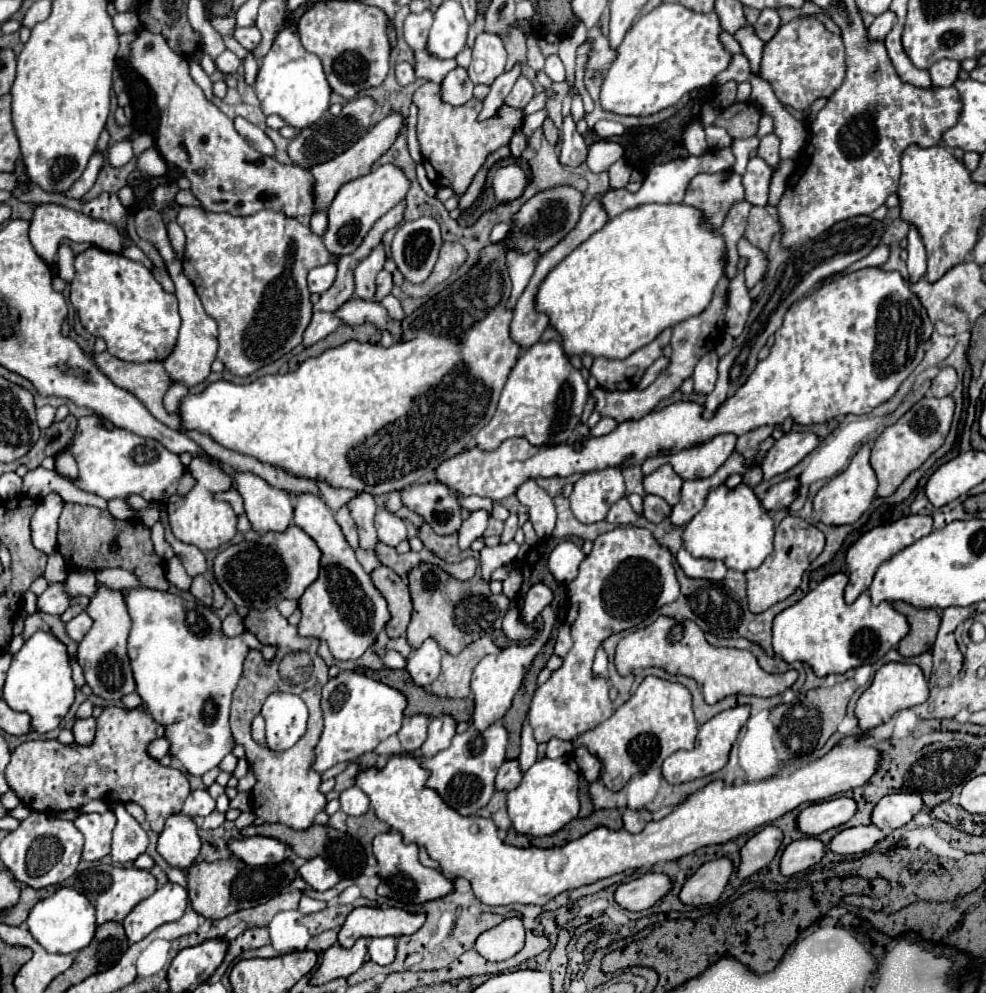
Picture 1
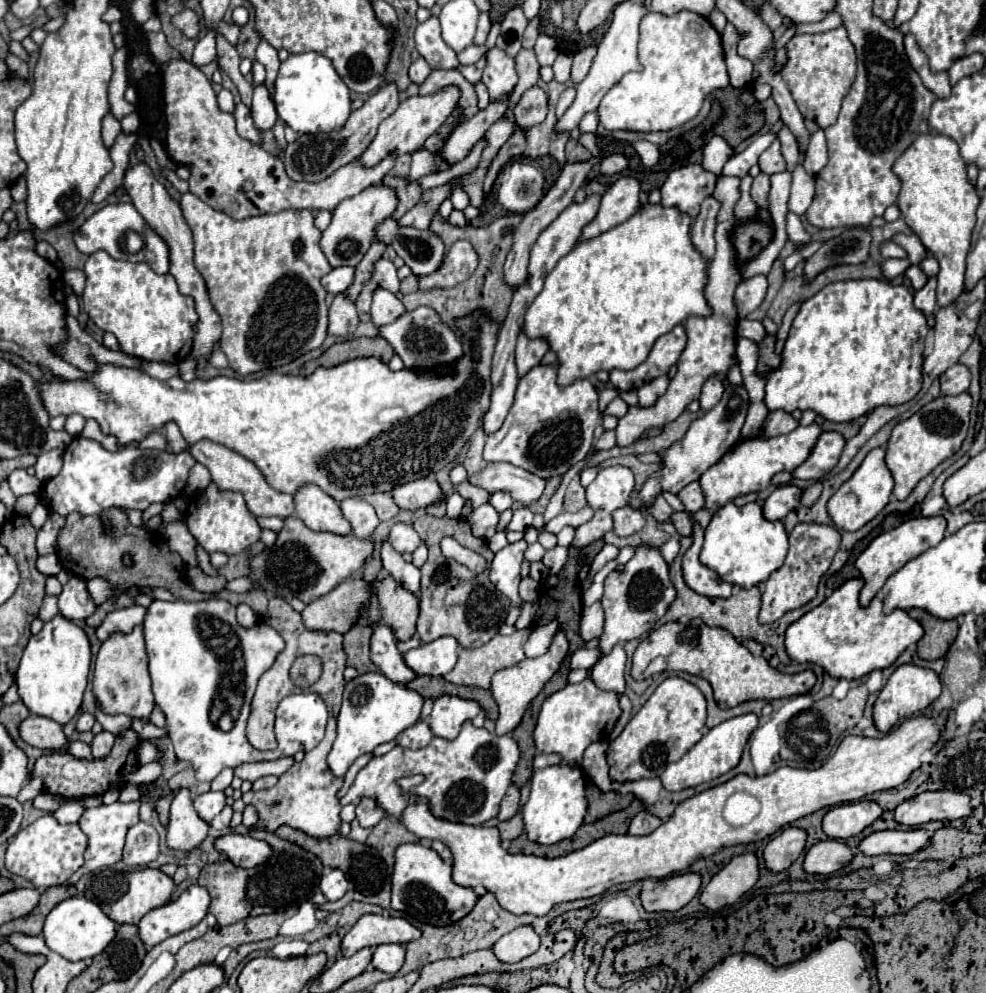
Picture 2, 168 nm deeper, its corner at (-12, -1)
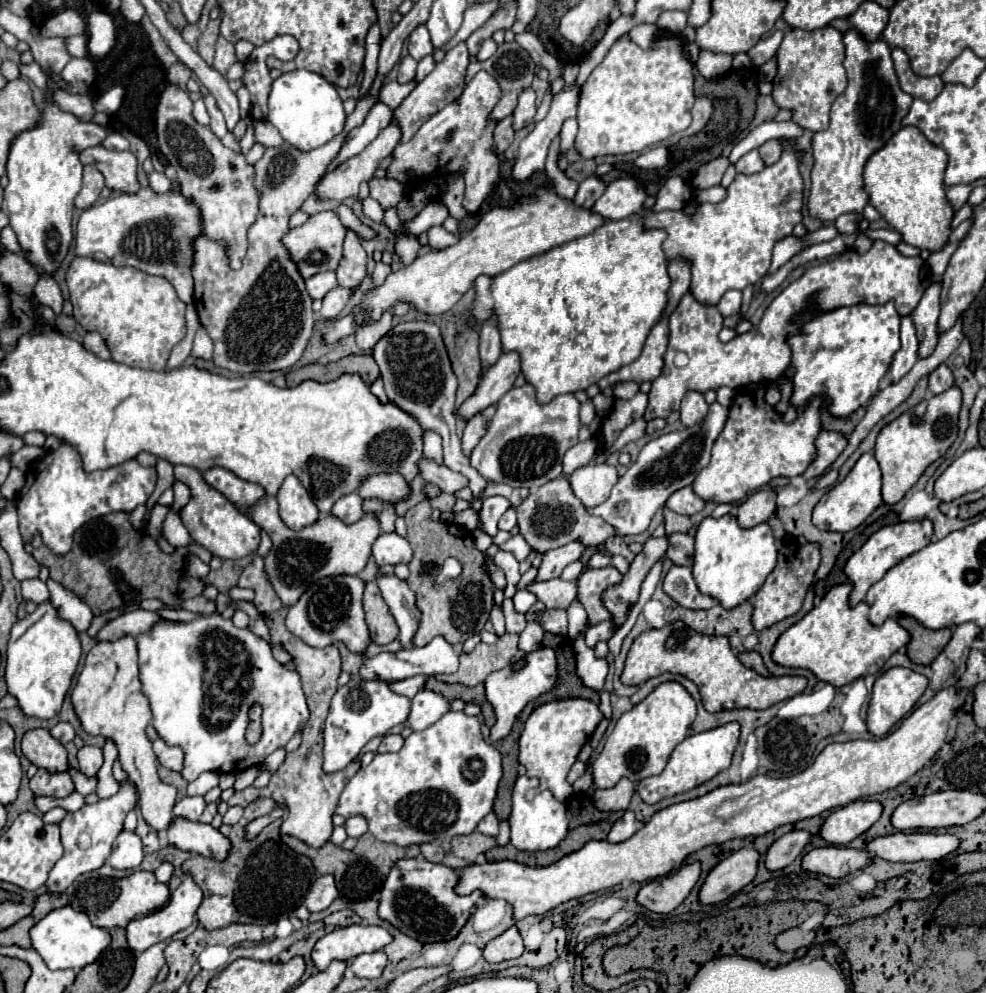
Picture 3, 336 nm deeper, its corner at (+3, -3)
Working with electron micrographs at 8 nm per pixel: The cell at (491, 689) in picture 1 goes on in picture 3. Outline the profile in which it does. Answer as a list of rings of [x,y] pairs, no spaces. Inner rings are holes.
[[[542,646],[542,648],[538,648],[538,650],[530,652],[530,654],[518,652],[518,656],[512,658],[512,664],[508,664],[502,670],[492,672],[484,680],[486,698],[492,704],[494,714],[496,714],[496,722],[490,728],[490,742],[496,744],[504,736],[508,736],[510,734],[510,728],[512,728],[516,716],[522,712],[522,708],[530,700],[534,700],[540,694],[548,692],[554,686],[554,682],[556,682],[556,654],[554,654],[552,648],[546,648],[546,646]]]

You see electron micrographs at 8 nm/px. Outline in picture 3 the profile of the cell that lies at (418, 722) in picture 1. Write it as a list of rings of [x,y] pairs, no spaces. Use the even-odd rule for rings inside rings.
[[[388,734],[388,736],[384,736],[378,752],[398,752],[402,748],[402,744],[404,744],[404,738],[400,734]]]

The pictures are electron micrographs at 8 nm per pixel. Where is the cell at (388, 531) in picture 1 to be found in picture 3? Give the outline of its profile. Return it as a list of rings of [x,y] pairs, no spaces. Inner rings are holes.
[[[396,532],[390,534],[380,534],[372,546],[372,554],[376,558],[378,566],[384,564],[398,564],[398,562],[410,562],[412,558],[412,548],[406,538],[398,536]]]

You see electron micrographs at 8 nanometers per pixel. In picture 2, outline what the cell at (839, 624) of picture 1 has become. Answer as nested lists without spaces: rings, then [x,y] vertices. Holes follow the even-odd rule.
[[[860,578],[847,580],[821,606],[813,608],[787,628],[785,648],[791,660],[819,664],[833,678],[857,680],[873,670],[889,668],[907,646],[923,636],[921,624],[909,618],[905,610],[885,614],[883,600],[877,596],[867,608],[862,608],[859,595],[863,585]]]

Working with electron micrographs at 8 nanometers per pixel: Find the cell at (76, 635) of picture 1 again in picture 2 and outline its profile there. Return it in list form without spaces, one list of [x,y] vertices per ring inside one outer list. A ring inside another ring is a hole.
[[[131,606],[131,608],[123,608],[123,610],[111,612],[103,620],[103,624],[97,628],[97,638],[103,642],[115,632],[129,634],[135,626],[143,624],[145,614],[147,614],[147,608],[143,608],[143,606]]]

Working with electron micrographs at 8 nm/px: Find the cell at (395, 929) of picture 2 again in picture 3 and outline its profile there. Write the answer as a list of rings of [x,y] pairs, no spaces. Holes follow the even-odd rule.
[[[350,924],[320,938],[312,950],[312,960],[320,970],[324,970],[332,960],[350,960],[364,952],[376,952],[392,940],[392,934],[382,926]]]

